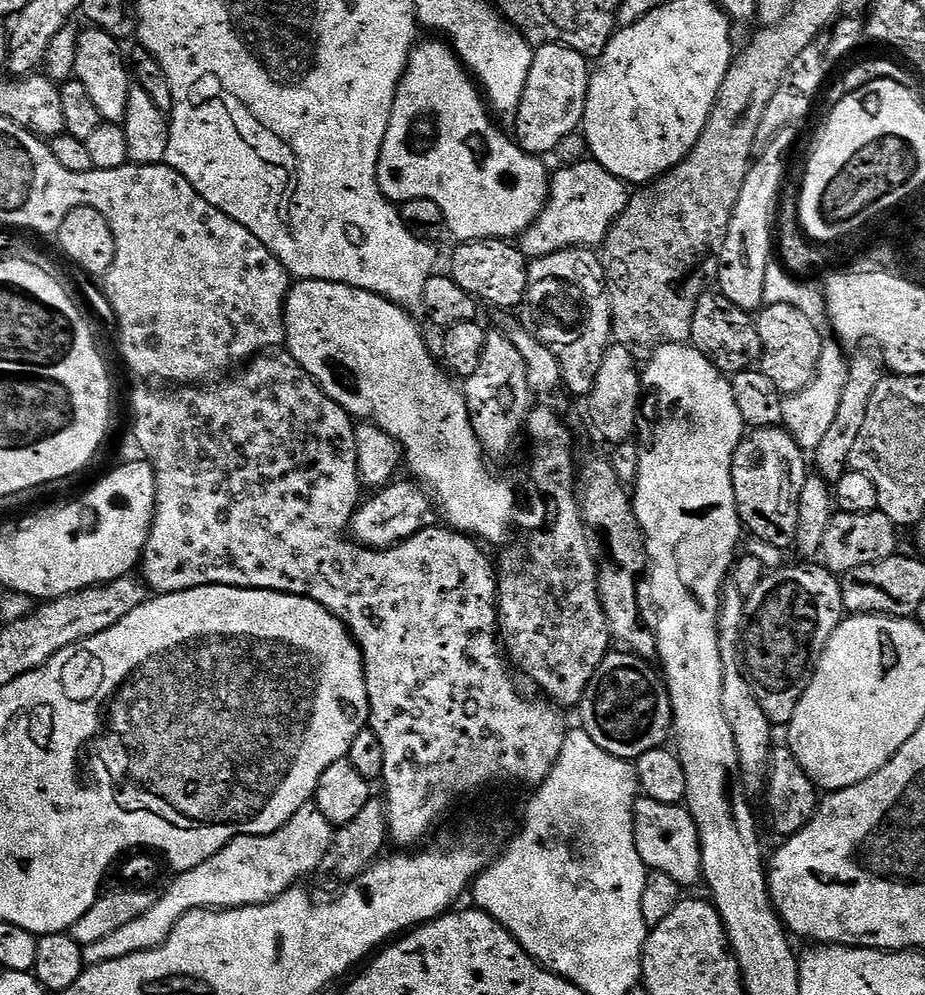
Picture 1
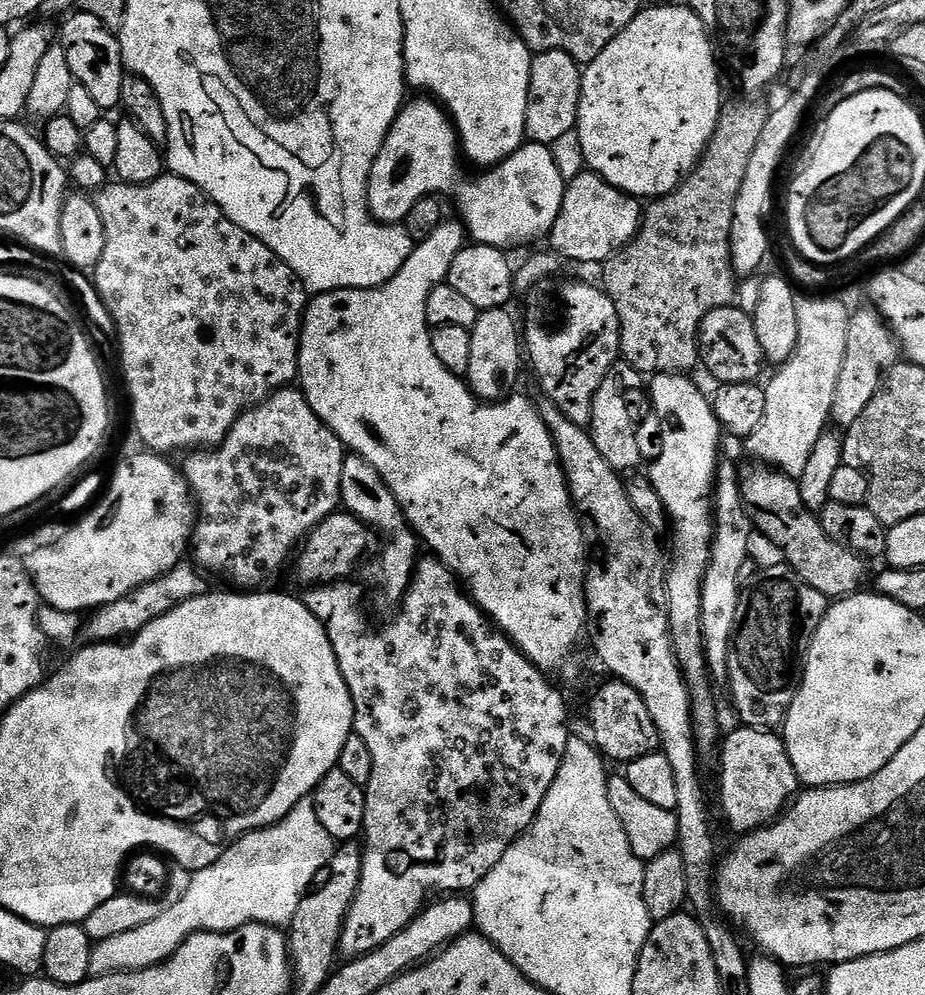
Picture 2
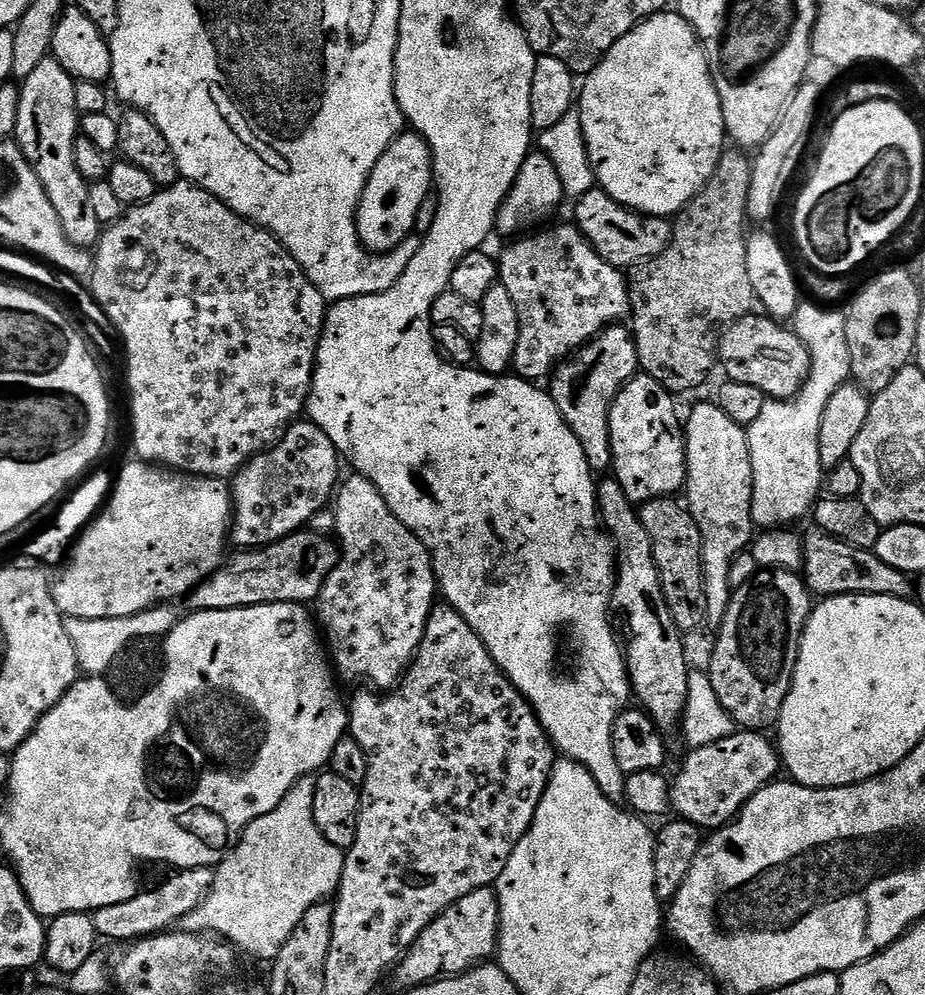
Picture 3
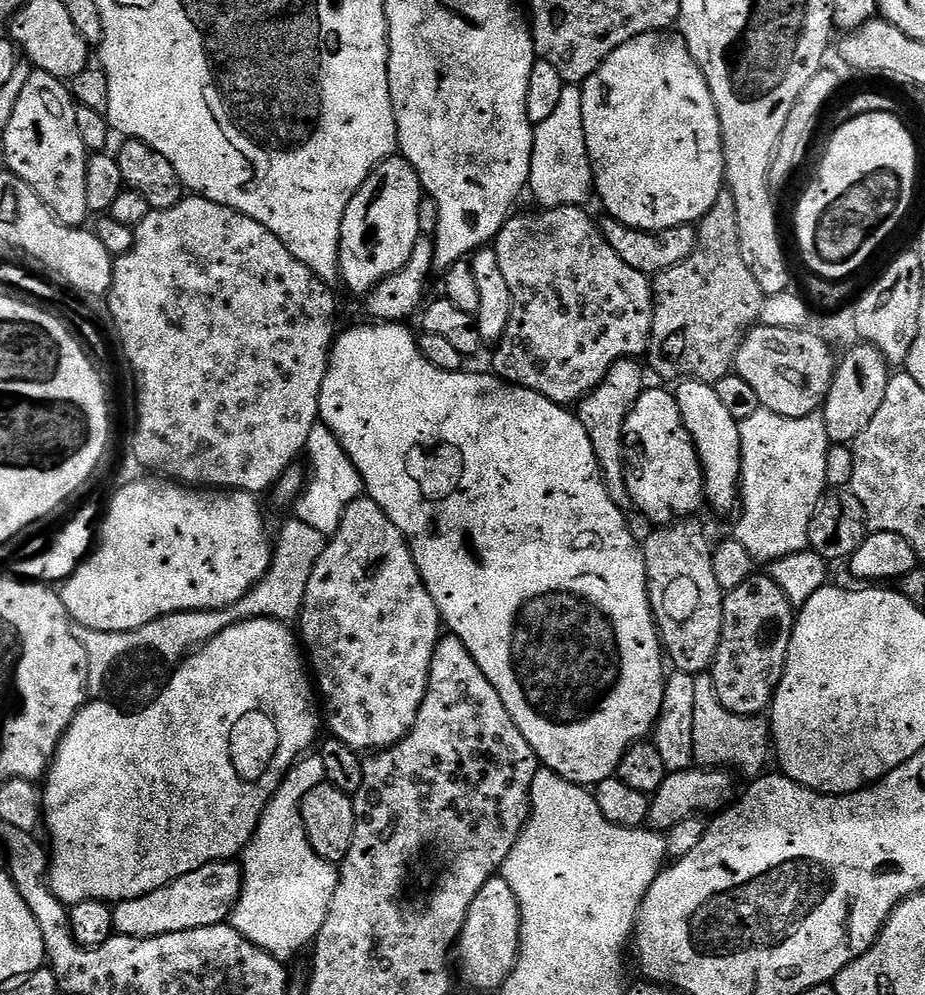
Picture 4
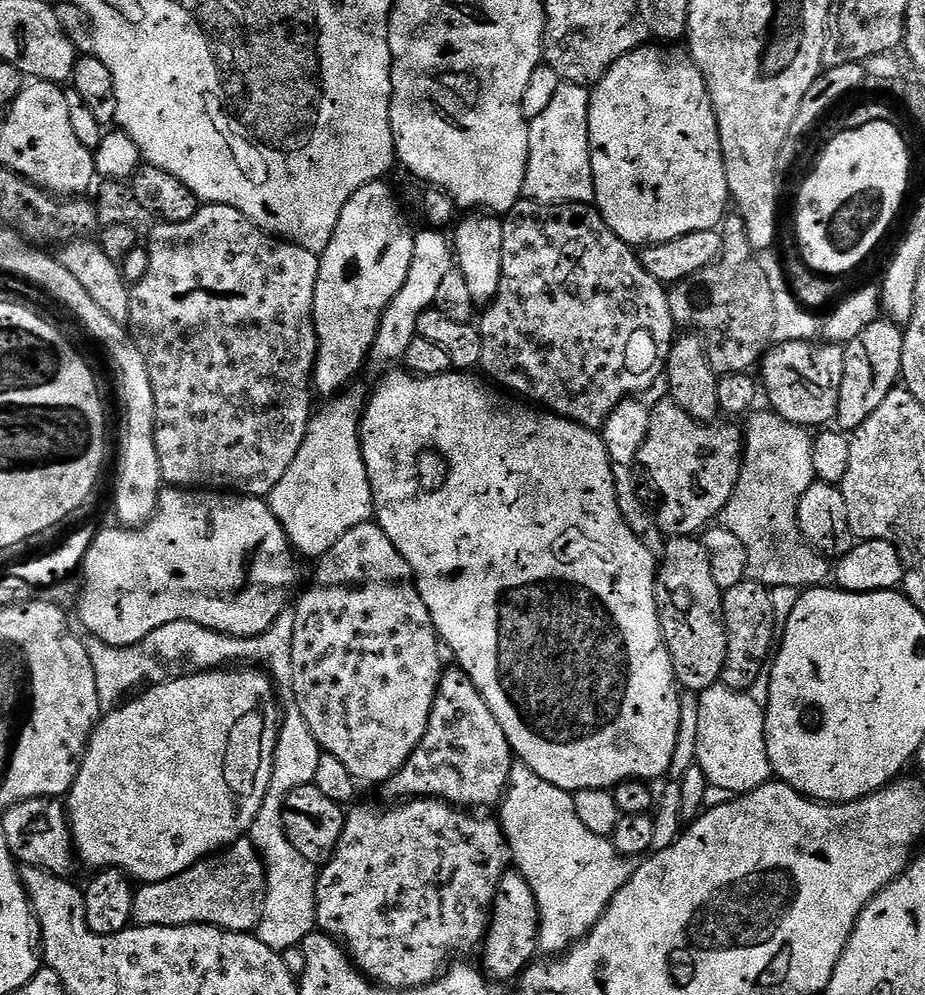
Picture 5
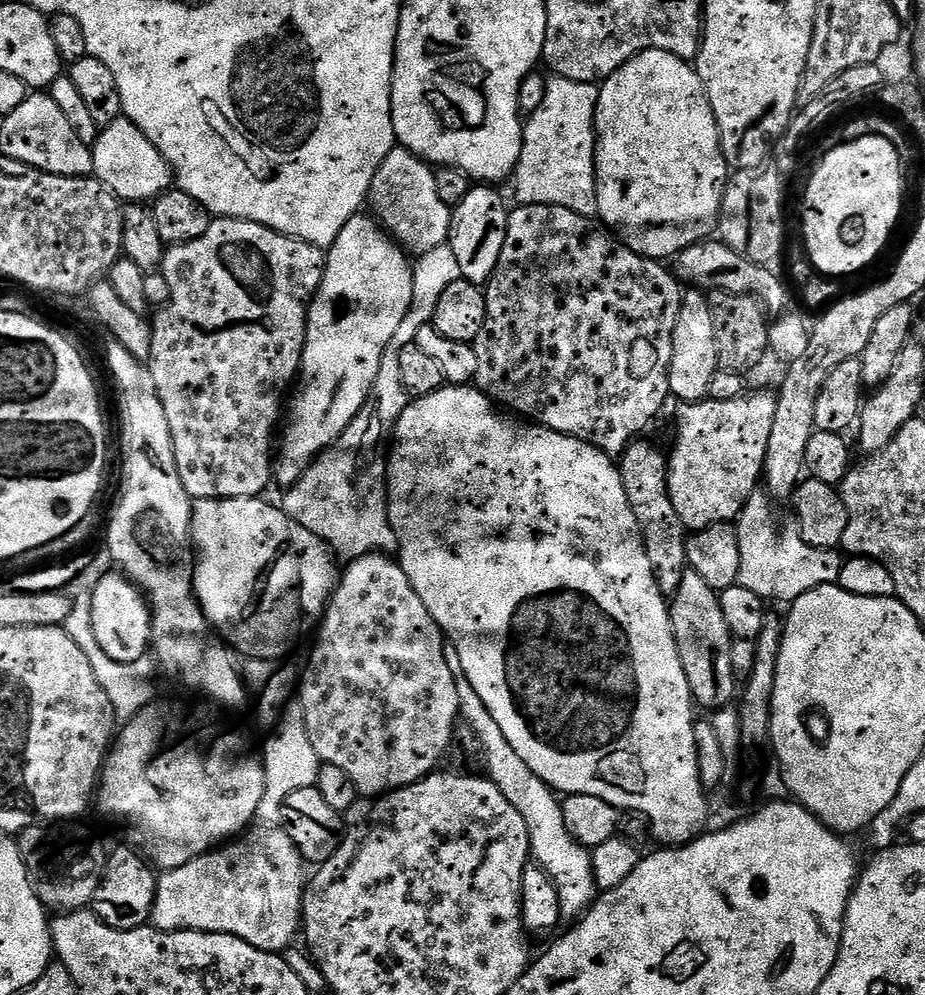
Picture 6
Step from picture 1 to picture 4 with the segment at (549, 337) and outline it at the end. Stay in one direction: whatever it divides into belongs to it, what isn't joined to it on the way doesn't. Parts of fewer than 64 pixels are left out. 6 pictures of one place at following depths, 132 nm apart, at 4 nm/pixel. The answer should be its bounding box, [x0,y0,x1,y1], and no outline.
[578,359,646,510]

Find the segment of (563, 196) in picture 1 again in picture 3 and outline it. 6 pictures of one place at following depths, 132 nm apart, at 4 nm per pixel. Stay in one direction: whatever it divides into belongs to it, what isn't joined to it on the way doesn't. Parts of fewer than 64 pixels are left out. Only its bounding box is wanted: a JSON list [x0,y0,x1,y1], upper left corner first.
[575,186,672,270]

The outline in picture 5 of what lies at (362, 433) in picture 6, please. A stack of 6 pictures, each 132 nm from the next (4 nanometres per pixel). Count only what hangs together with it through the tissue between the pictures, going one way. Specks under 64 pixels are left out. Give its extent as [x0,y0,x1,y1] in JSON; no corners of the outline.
[266,230,454,557]

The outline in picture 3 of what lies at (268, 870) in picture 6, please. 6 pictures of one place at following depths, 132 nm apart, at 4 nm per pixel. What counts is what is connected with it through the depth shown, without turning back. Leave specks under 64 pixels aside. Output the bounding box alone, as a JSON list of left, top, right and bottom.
[91,868,212,942]

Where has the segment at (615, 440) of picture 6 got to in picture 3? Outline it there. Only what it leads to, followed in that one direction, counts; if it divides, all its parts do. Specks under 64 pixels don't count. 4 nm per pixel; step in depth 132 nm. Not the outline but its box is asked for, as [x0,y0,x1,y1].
[498,224,632,381]

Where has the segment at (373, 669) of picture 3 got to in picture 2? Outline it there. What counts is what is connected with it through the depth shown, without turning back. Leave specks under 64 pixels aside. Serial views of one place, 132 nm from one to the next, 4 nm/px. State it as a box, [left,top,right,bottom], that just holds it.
[340,454,418,613]

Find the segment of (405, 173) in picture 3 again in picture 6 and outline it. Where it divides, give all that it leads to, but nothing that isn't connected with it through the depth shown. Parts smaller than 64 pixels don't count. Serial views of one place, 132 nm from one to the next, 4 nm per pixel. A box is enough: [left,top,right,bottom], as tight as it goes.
[274,214,414,490]

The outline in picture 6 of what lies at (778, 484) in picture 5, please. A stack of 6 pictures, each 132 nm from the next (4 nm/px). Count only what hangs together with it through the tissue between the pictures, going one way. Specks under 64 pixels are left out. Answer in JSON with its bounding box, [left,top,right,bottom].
[734,490,845,602]

